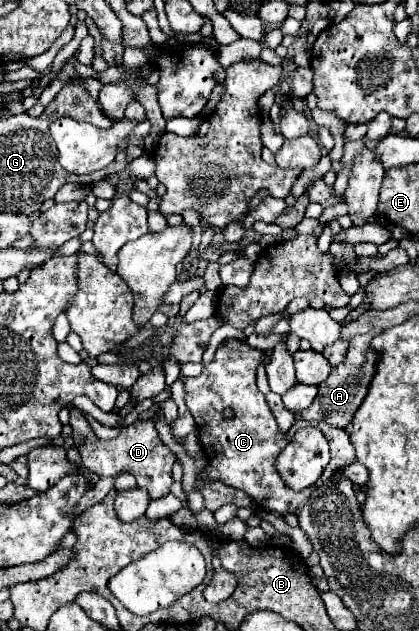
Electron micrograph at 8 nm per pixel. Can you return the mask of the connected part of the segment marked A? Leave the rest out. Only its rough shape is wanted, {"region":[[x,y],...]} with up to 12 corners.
{"region":[[356,334],[344,362],[300,416],[346,428],[376,374],[372,338]]}

